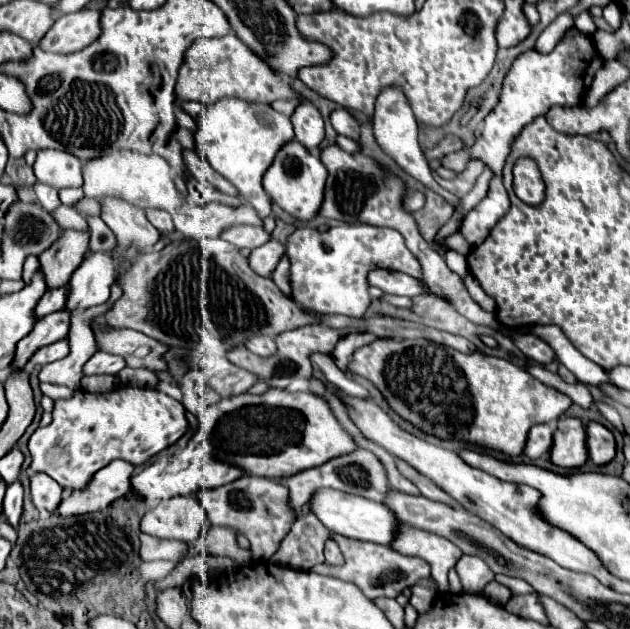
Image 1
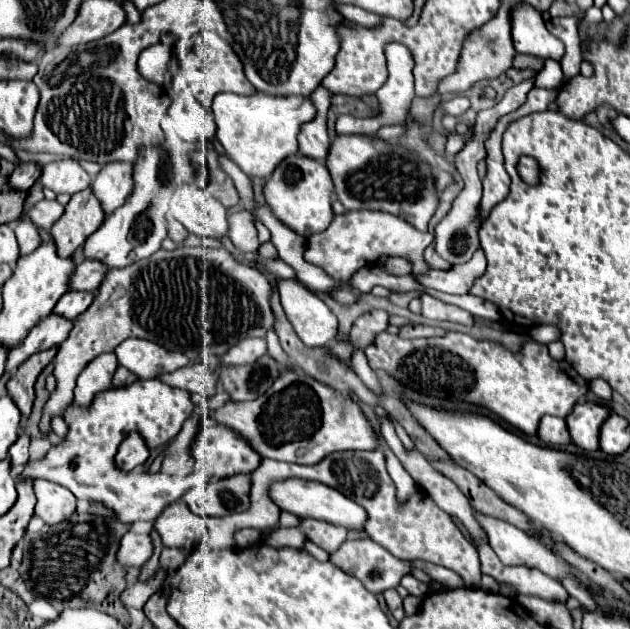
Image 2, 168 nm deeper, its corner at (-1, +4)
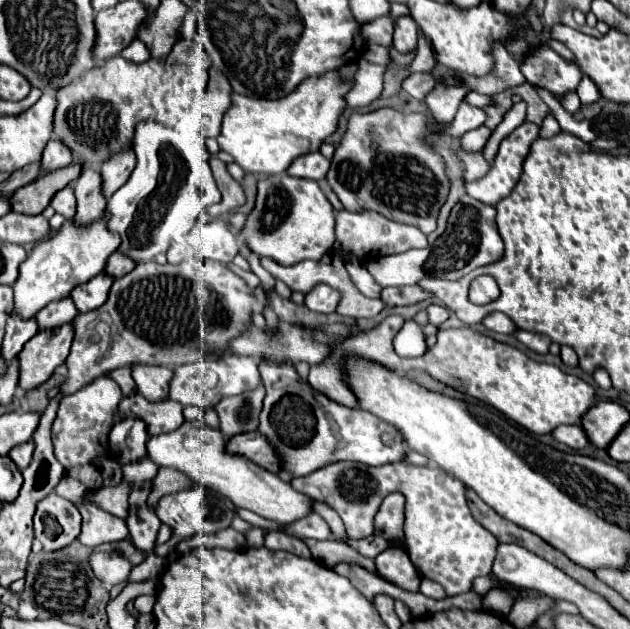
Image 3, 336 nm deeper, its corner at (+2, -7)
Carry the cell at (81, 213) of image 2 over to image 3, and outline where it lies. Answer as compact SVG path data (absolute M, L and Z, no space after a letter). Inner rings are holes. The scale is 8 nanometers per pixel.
M86 167L74 185L74 195L78 199L78 213L74 221L92 223L100 219L106 209L106 197L102 195L102 175L94 167Z

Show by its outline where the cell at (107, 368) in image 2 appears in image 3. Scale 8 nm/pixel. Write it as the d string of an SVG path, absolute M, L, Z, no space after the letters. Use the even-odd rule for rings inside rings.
M106 375L94 379L80 391L60 399L60 407L52 423L52 445L56 459L62 463L66 471L82 465L92 465L94 459L110 455L108 433L116 423L116 411L120 399L122 399L120 387L116 387L116 383Z

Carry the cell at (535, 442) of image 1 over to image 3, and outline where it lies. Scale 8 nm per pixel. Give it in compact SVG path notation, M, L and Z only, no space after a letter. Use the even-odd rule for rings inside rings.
M560 425L554 429L552 435L556 437L556 441L568 445L574 451L582 451L590 445L590 439L588 435L584 435L584 429L580 425Z

